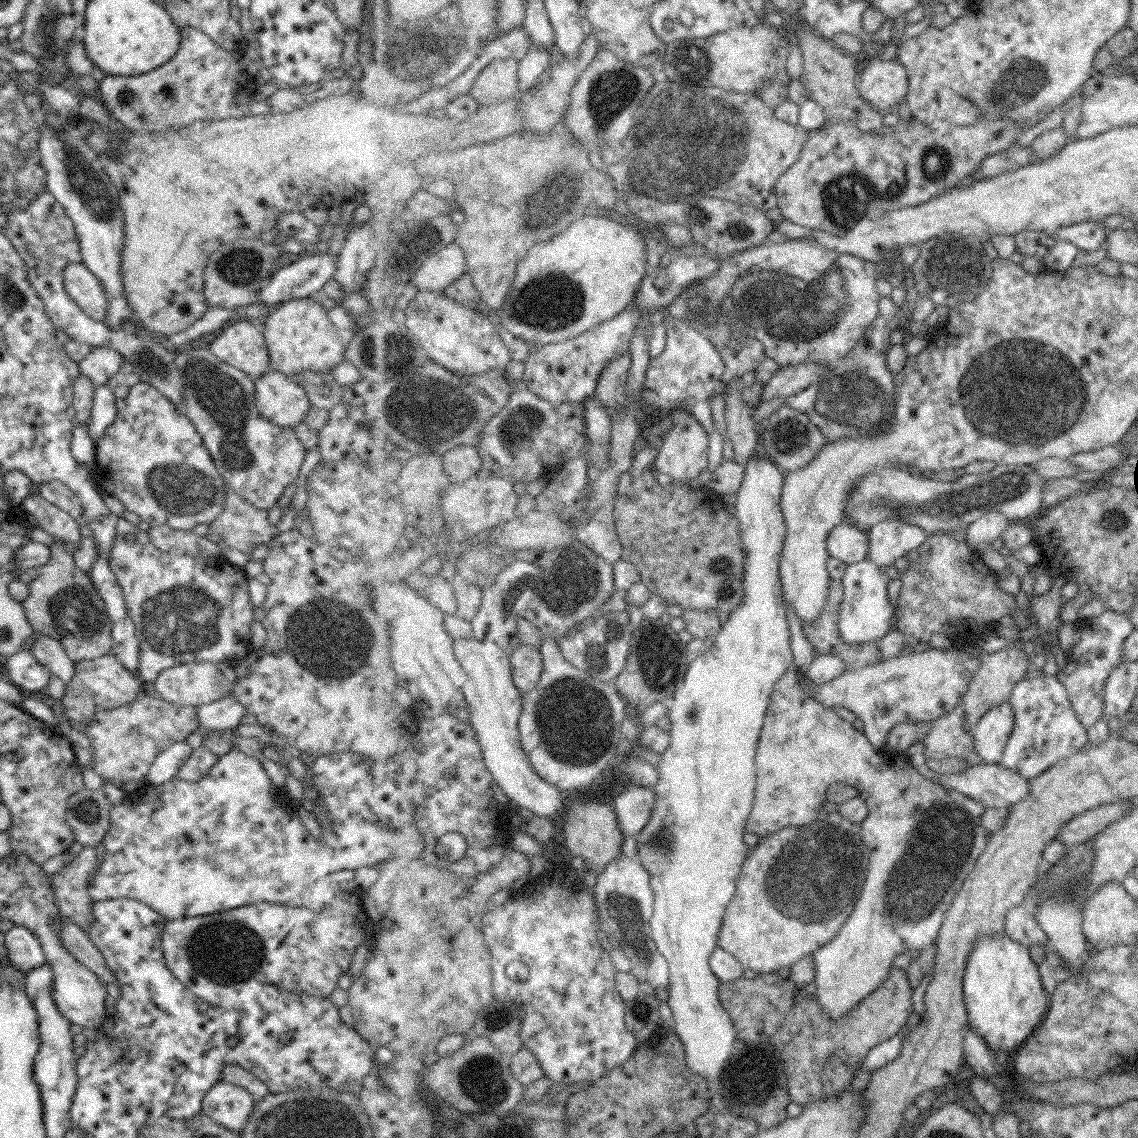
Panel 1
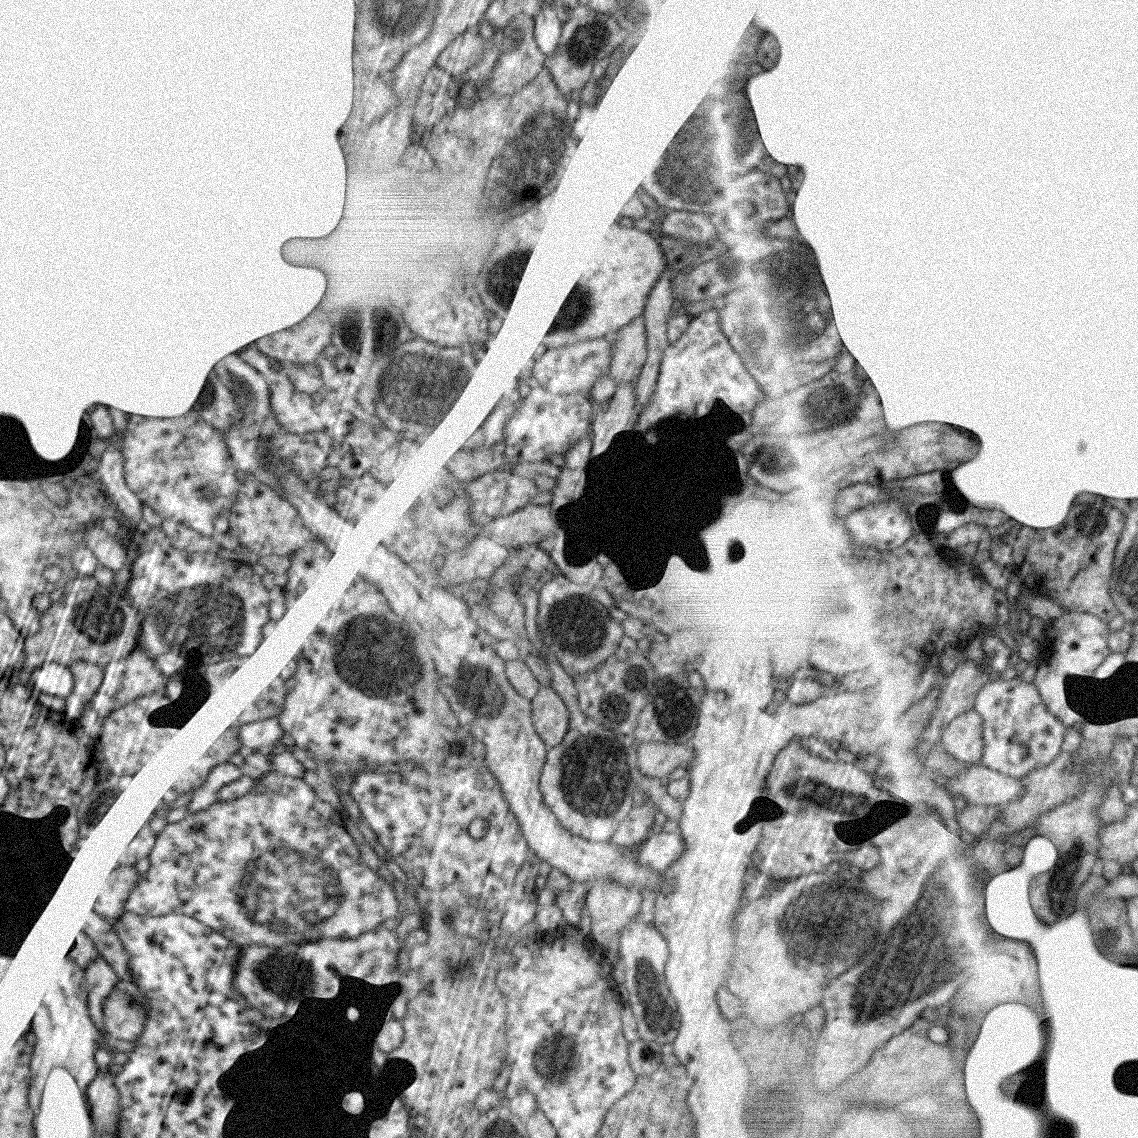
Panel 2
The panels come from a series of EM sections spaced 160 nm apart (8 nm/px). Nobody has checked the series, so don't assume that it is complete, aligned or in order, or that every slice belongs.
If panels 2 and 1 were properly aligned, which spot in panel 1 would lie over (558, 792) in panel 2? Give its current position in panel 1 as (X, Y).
(536, 739)

